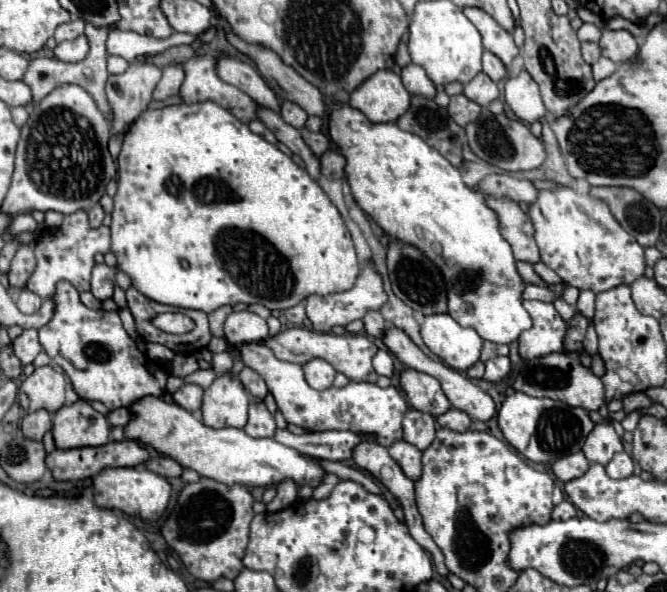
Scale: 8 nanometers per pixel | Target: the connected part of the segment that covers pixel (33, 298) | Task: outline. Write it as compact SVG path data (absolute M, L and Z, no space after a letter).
M23 288L23 290L19 292L19 296L17 296L17 308L19 308L23 314L33 314L33 312L37 312L39 306L41 306L41 302L43 302L43 300L41 300L37 294L29 292L27 288Z

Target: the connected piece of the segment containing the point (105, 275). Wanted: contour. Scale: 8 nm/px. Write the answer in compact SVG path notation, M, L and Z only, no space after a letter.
M97 264L91 274L91 292L97 300L107 300L113 296L115 286L115 268L109 268L107 264Z

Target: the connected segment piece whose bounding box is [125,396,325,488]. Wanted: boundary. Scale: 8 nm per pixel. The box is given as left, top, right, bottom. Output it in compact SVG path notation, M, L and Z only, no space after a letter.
M145 396L145 400L137 400L137 404L131 404L127 410L133 416L125 426L127 440L141 440L141 444L149 444L155 452L173 458L179 466L223 484L243 484L251 488L273 486L291 478L299 486L317 486L325 476L317 462L305 460L297 450L273 438L251 438L239 428L209 428L185 408L165 402L159 396Z

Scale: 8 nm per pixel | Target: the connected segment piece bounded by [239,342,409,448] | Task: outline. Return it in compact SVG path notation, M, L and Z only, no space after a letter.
M243 344L239 346L239 356L245 366L255 370L267 384L269 392L273 394L281 414L289 424L301 426L309 432L315 430L351 430L359 432L373 432L377 442L389 448L393 442L401 440L403 428L401 420L407 412L407 400L399 388L379 388L377 384L369 382L349 382L345 388L329 388L317 392L311 388L303 376L303 368L299 364L283 362L273 356L273 352L263 344Z

